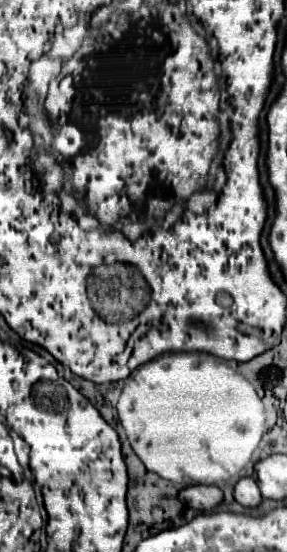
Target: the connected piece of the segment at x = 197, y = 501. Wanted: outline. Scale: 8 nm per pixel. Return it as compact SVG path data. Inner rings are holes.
M186 487L180 491L180 501L198 511L214 509L222 503L222 499L224 493L218 487Z

